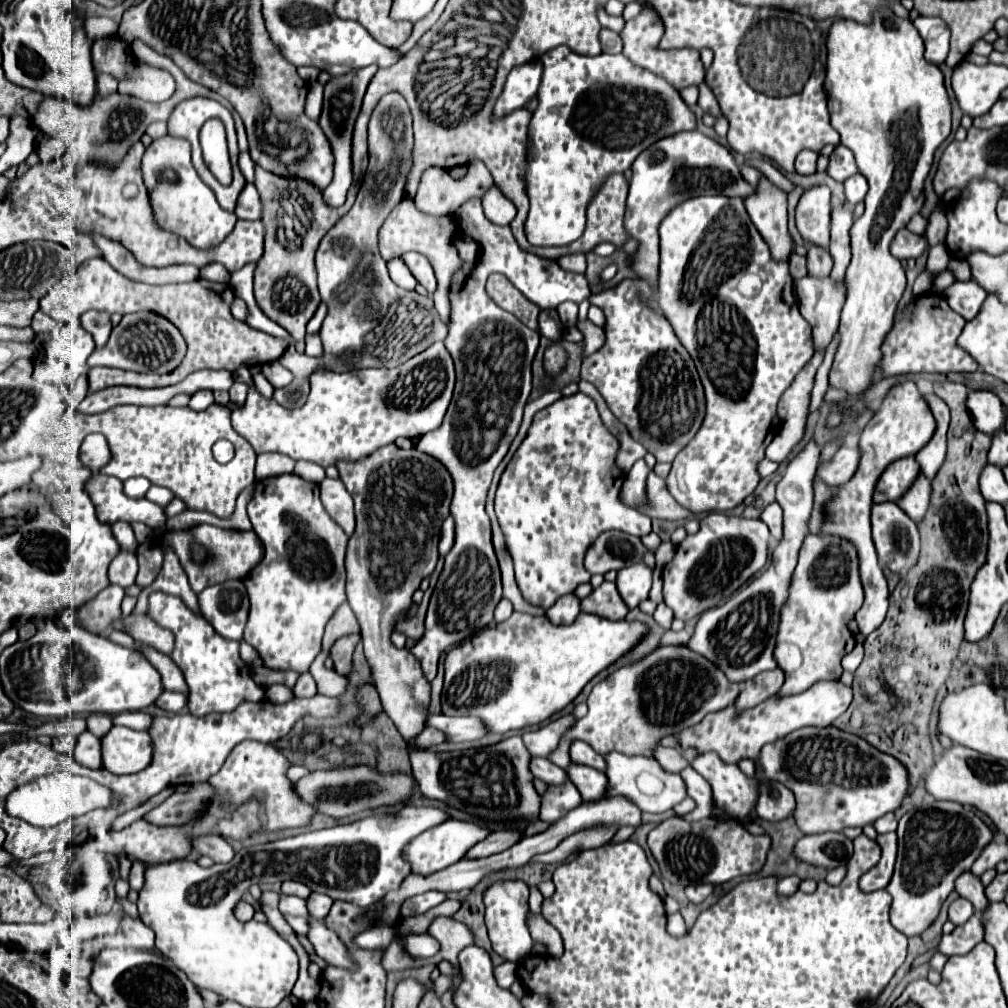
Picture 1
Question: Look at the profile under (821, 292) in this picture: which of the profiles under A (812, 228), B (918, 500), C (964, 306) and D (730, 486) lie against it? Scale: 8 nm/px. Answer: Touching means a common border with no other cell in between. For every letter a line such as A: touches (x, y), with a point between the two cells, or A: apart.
A: apart
B: apart
C: apart
D: touches (803, 317)

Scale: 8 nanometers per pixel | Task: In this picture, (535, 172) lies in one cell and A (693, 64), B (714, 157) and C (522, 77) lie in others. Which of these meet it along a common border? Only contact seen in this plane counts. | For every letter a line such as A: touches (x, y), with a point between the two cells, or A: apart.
A: touches (651, 71)
B: touches (657, 141)
C: touches (541, 76)

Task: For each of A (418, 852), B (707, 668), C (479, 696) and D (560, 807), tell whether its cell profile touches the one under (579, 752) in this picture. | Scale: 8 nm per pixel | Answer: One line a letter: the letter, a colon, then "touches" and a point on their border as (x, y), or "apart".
A: apart
B: touches (585, 743)
C: apart
D: apart

